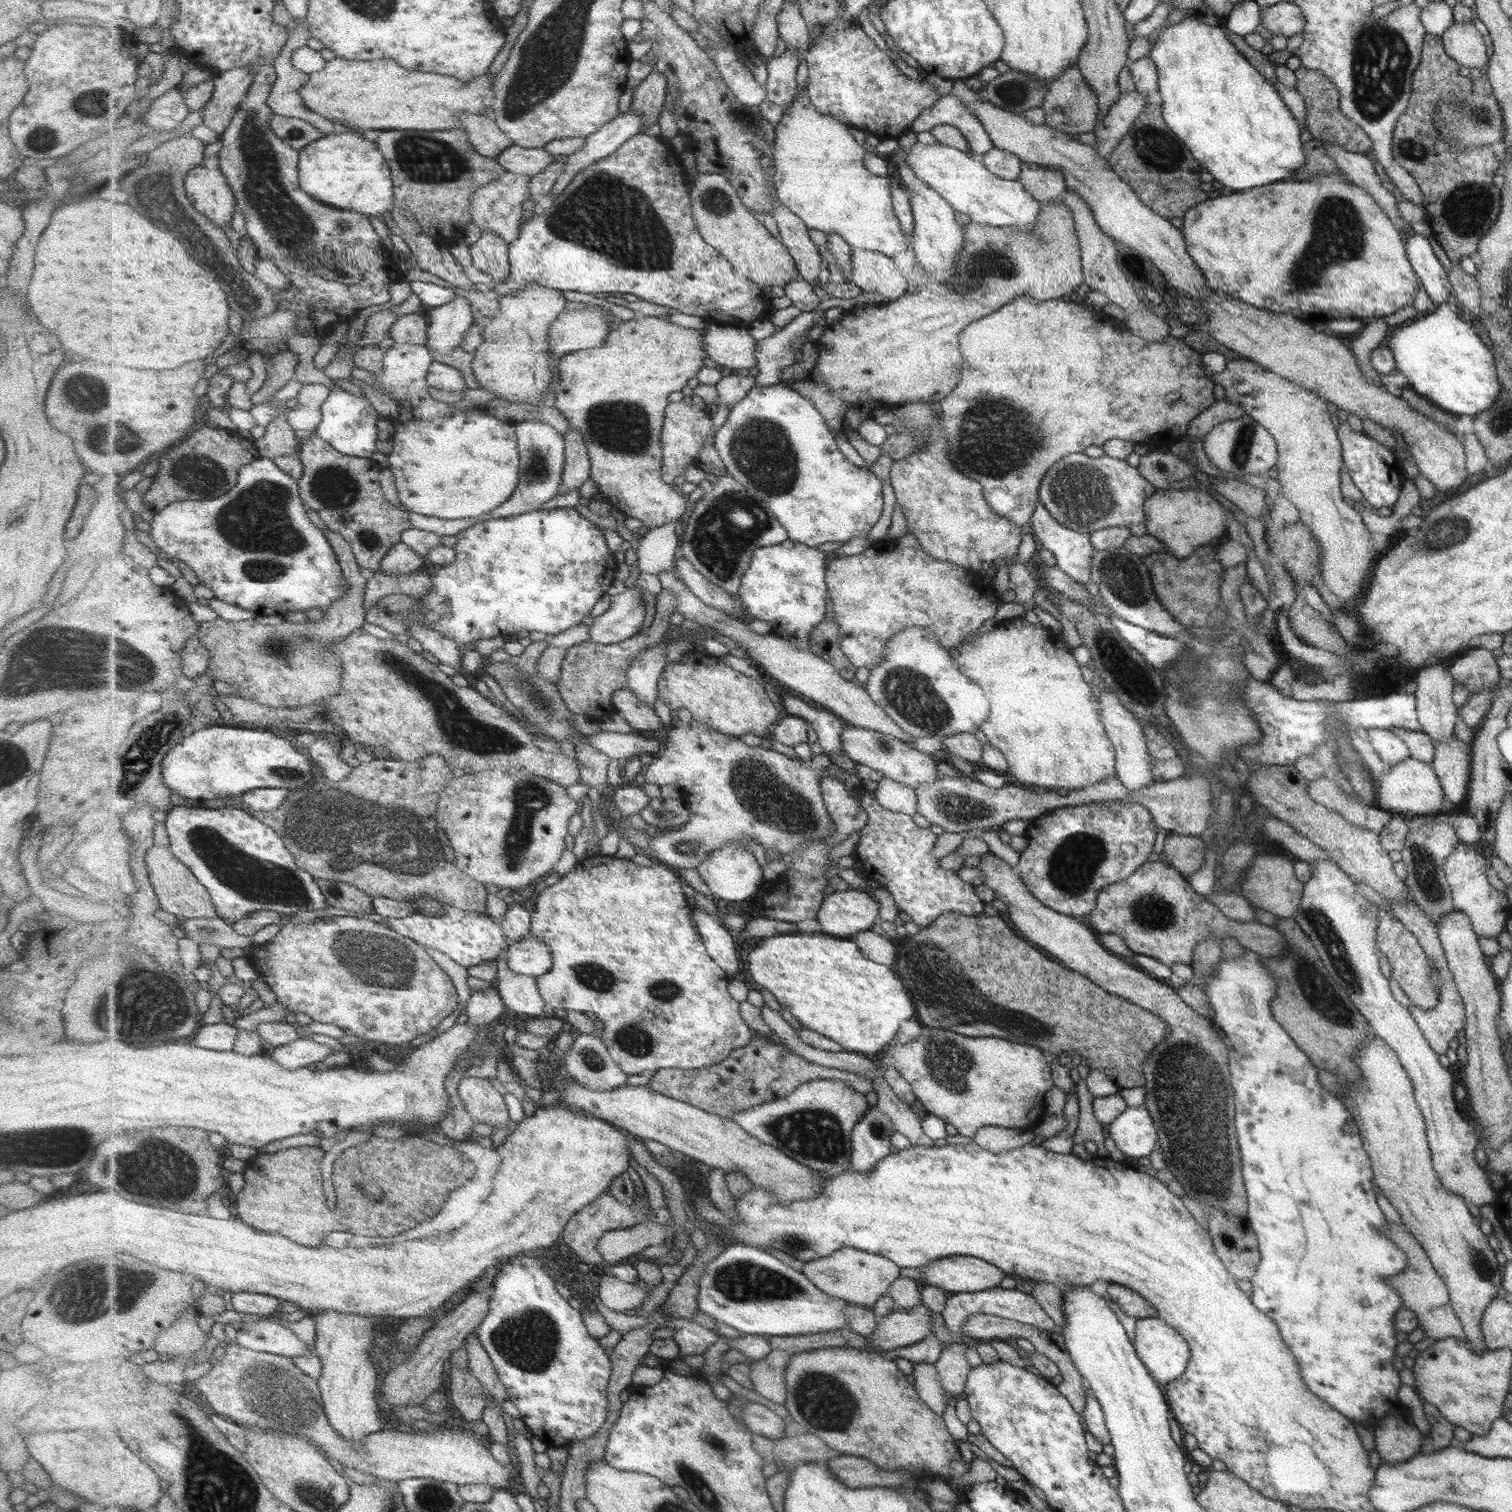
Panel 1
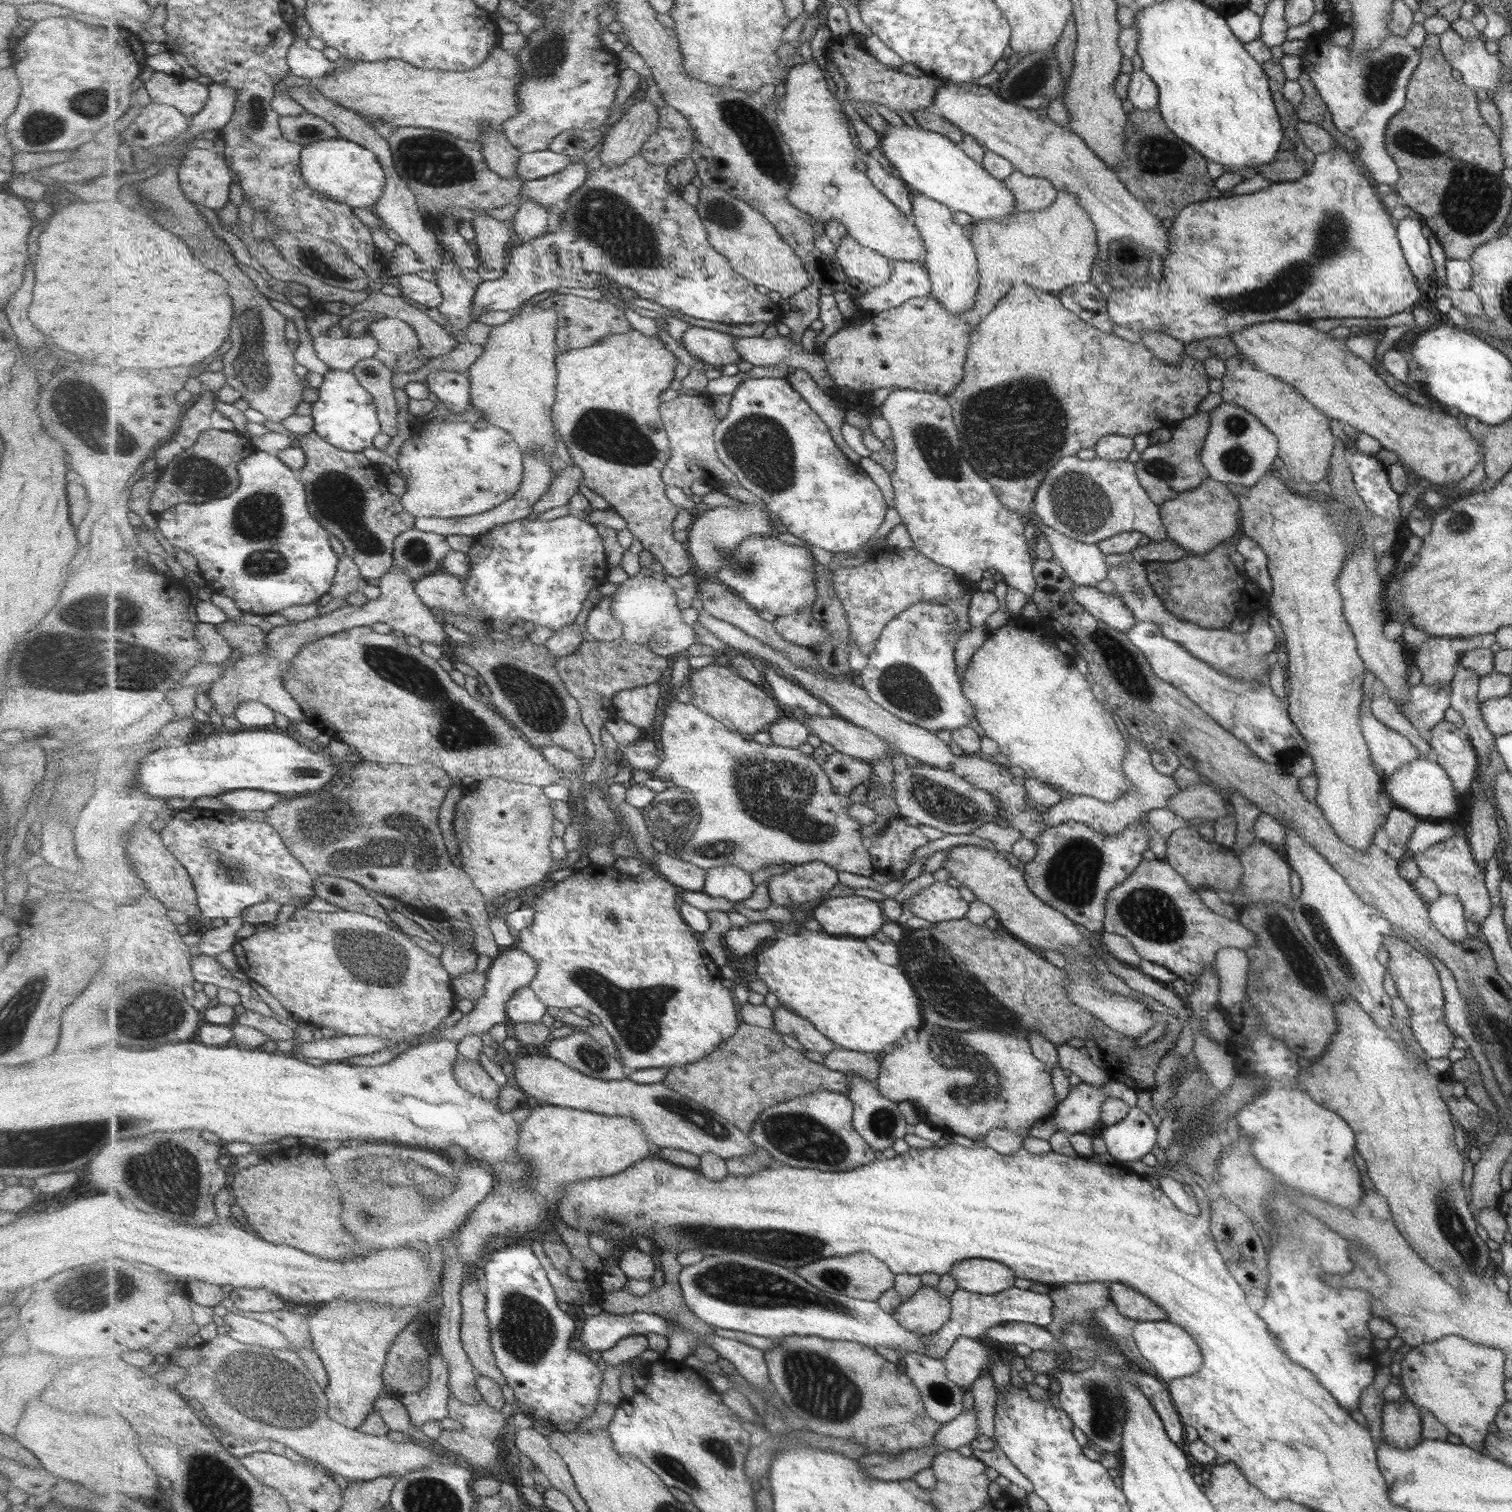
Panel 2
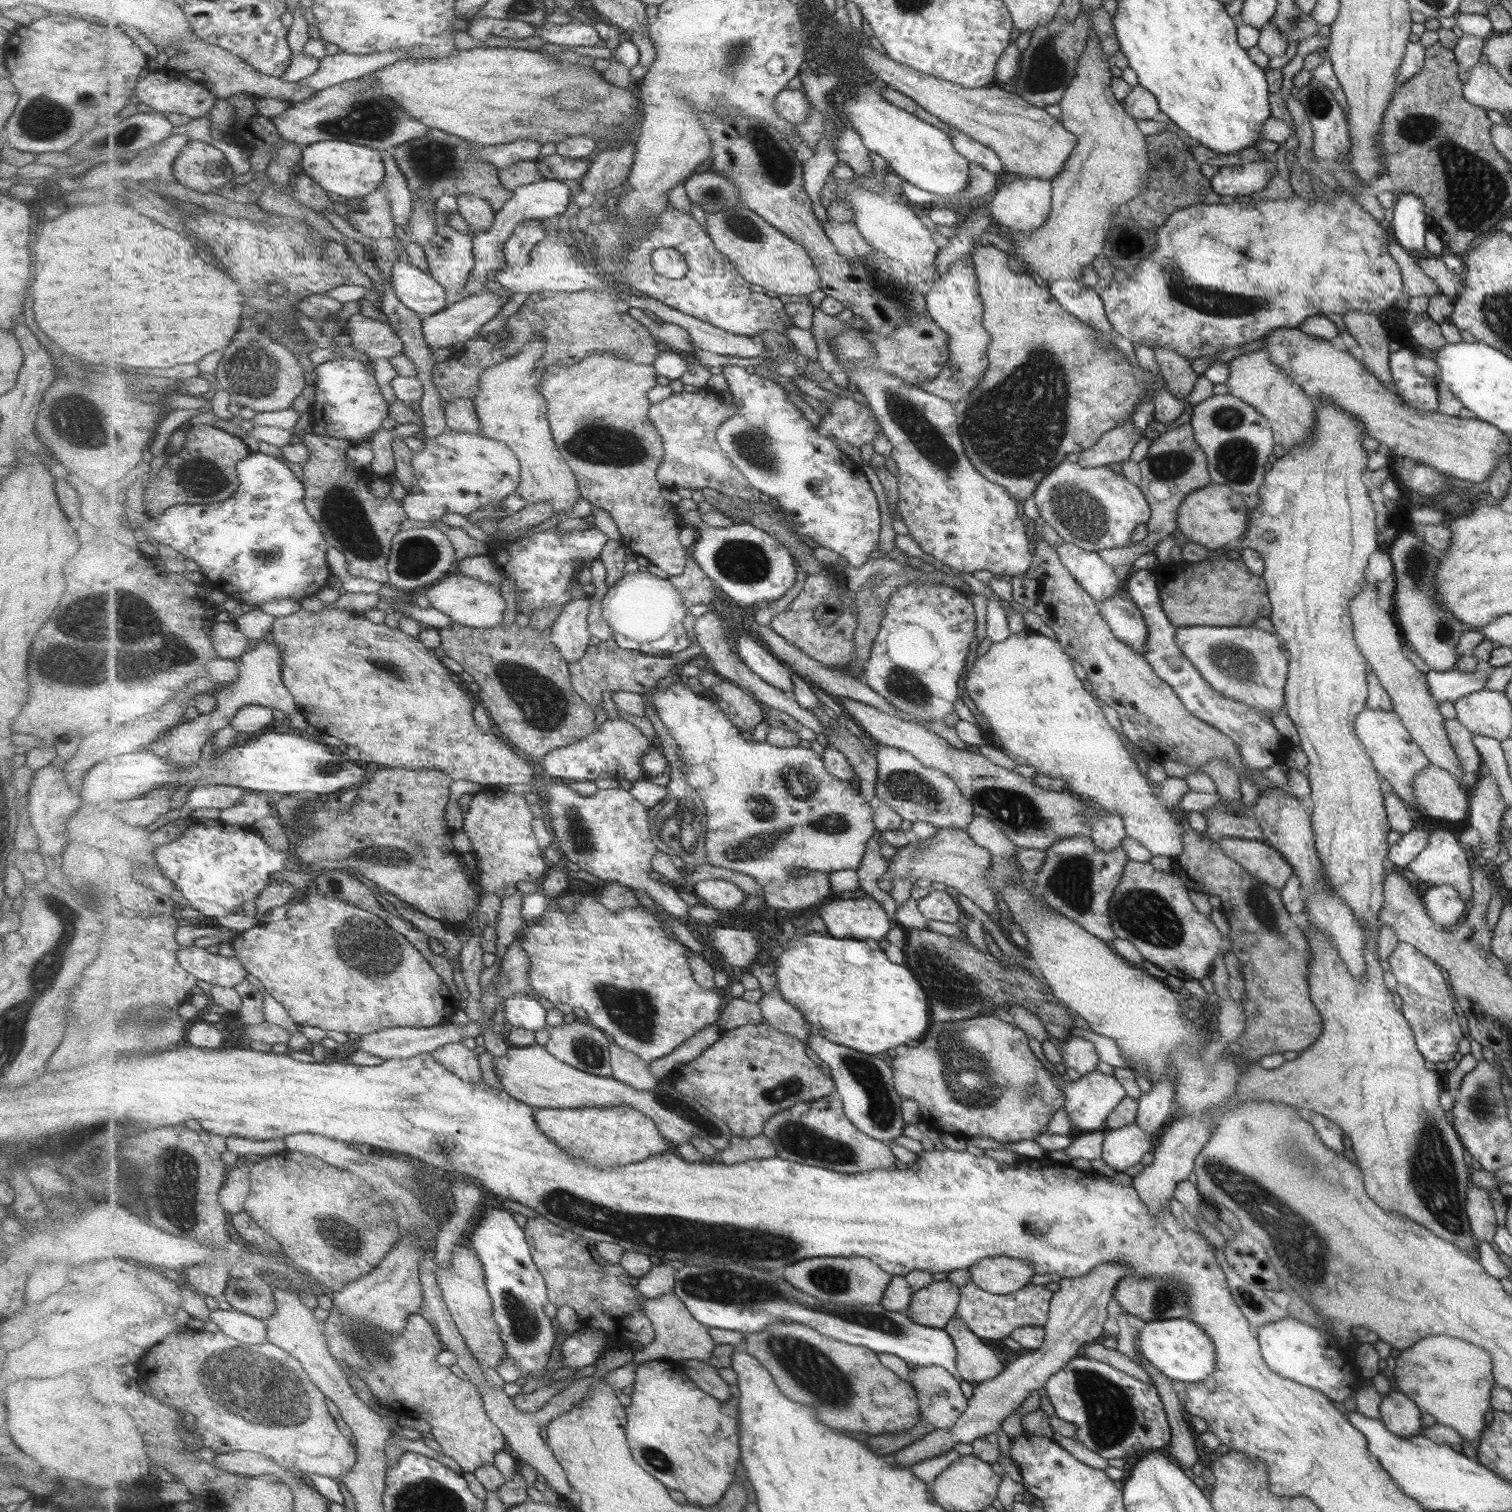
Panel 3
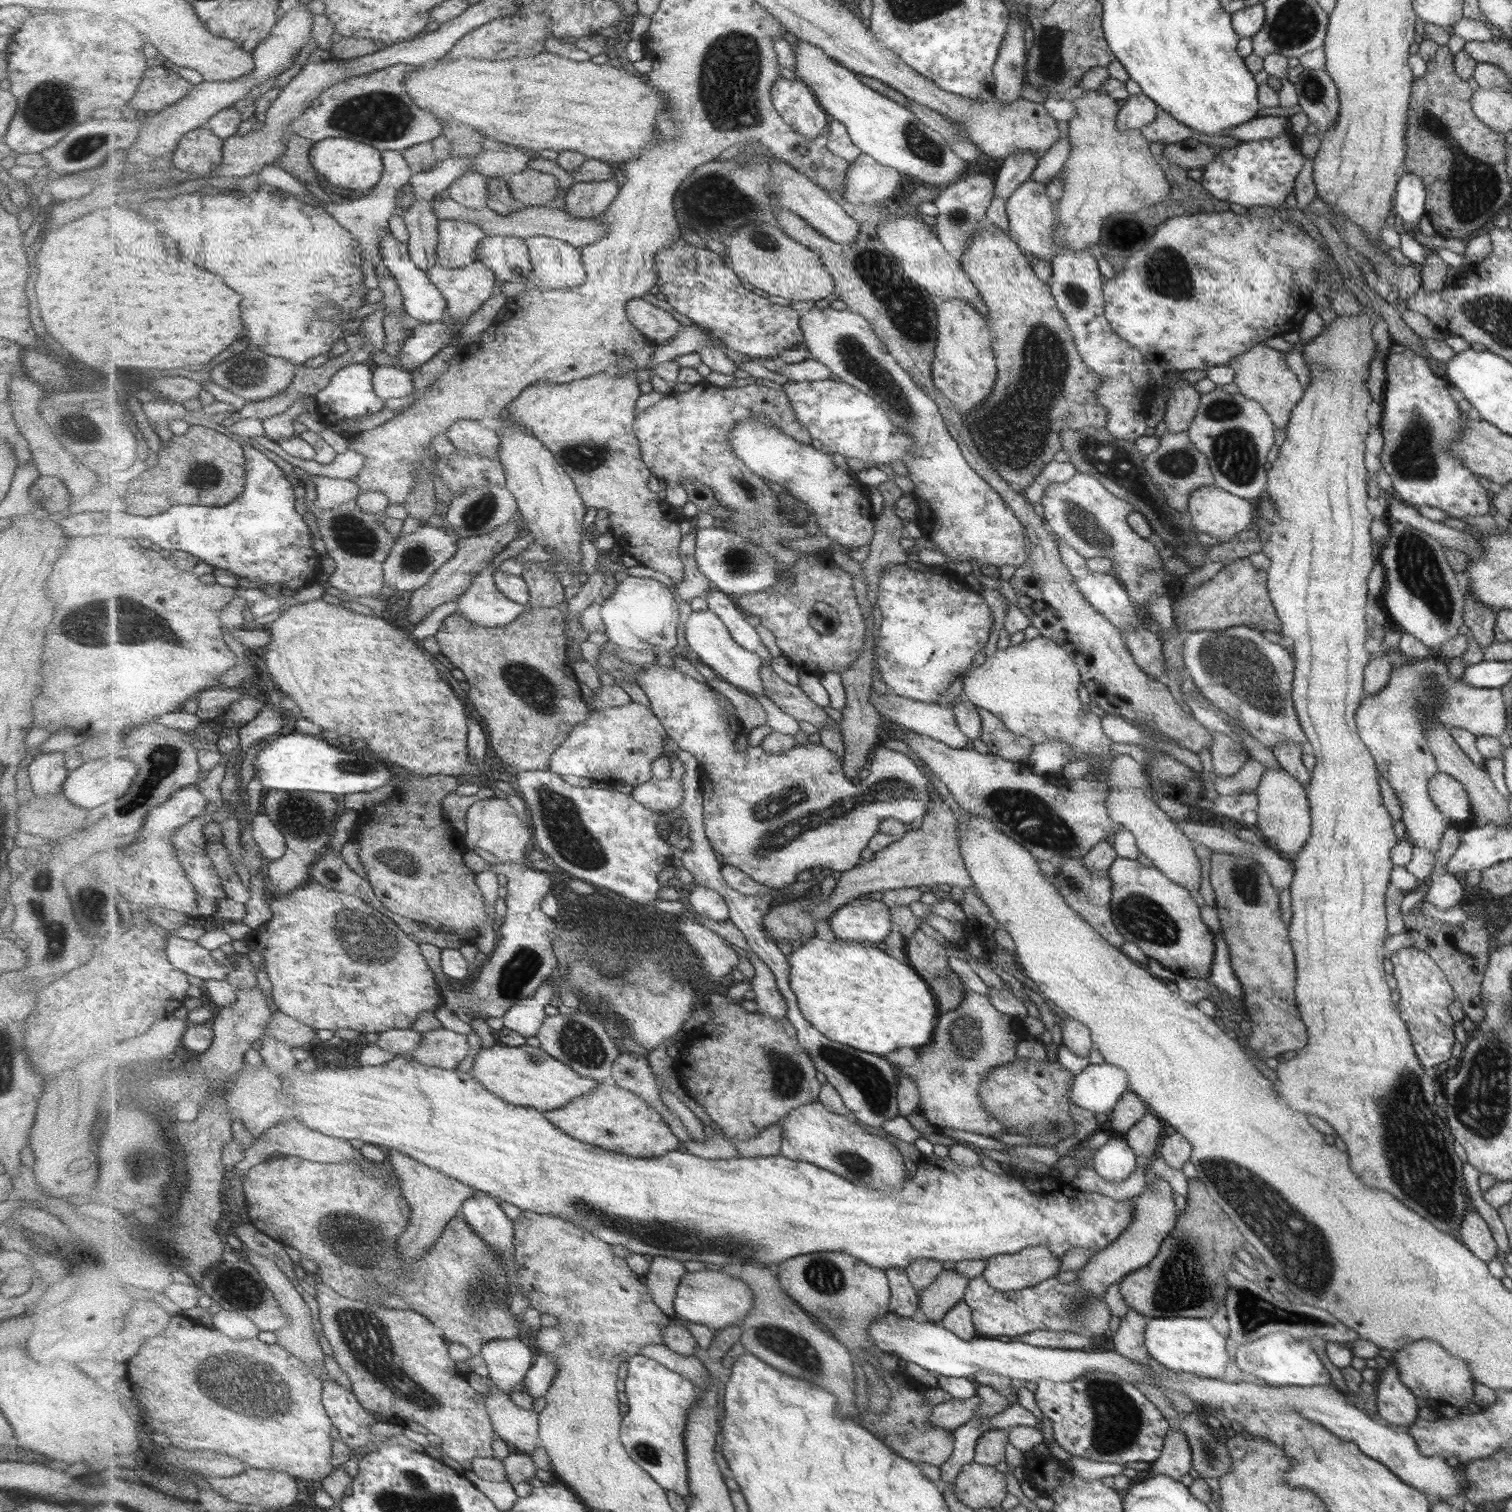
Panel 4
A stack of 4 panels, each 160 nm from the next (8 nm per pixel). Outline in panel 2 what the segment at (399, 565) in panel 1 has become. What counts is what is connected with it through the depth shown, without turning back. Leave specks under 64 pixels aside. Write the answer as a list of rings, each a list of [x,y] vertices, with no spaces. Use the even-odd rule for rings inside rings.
[[[400,568],[392,569],[381,578],[379,584],[381,593],[379,598],[367,601],[363,606],[342,605],[324,615],[312,616],[309,620],[300,623],[285,624],[274,627],[266,636],[266,649],[260,655],[251,655],[232,663],[226,668],[224,675],[213,683],[209,696],[214,702],[216,712],[223,716],[235,716],[236,708],[247,702],[255,700],[275,712],[285,715],[289,722],[307,721],[307,715],[301,708],[299,701],[286,689],[282,682],[282,672],[290,666],[294,656],[305,646],[317,639],[331,636],[355,627],[371,626],[375,622],[384,622],[391,625],[394,630],[404,635],[413,635],[422,642],[434,642],[439,646],[445,644],[447,634],[435,615],[418,595],[415,581],[409,574]]]

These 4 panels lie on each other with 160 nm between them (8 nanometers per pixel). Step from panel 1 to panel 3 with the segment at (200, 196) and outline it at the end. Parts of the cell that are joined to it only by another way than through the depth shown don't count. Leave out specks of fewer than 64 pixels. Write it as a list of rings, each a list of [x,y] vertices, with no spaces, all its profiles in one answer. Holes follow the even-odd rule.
[[[189,141],[174,167],[176,180],[185,188],[205,194],[218,192],[234,178],[225,154],[204,141]]]

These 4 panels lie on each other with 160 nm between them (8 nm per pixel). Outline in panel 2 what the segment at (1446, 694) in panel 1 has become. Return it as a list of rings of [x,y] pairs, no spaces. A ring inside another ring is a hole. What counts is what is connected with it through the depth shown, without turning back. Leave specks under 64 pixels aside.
[[[1451,637],[1427,638],[1416,648],[1414,667],[1421,671],[1421,684],[1437,685],[1449,684],[1454,670],[1459,665],[1459,657],[1451,647]]]

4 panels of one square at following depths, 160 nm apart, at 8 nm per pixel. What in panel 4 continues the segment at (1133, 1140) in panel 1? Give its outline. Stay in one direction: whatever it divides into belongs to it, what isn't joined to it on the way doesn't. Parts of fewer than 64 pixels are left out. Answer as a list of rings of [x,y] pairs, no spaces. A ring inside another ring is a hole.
[[[1123,1136],[1111,1137],[1094,1152],[1091,1162],[1093,1172],[1097,1172],[1103,1180],[1118,1185],[1133,1172],[1135,1154]]]

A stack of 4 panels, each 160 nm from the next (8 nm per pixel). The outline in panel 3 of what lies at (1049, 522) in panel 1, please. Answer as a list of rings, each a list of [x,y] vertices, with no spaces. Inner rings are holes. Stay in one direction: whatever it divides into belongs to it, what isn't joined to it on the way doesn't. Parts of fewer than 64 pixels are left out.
[[[1069,542],[1055,545],[1054,549],[1058,551],[1062,565],[1097,604],[1117,594],[1119,579],[1113,573],[1113,568],[1107,566],[1095,551],[1083,550]]]

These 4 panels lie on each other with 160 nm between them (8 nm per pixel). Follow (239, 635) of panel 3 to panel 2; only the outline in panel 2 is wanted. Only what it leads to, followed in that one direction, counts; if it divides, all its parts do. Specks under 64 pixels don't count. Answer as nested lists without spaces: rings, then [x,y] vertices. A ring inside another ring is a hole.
[[[199,622],[193,629],[196,638],[206,650],[201,663],[224,664],[230,662],[234,654],[233,645],[222,635],[216,625]]]

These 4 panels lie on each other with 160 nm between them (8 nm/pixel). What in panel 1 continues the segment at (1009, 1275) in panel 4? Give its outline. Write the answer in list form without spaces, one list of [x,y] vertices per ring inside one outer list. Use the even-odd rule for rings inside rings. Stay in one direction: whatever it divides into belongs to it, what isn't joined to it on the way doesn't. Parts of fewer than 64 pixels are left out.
[[[963,1255],[962,1257],[945,1257],[927,1265],[919,1266],[923,1274],[921,1286],[931,1285],[942,1288],[945,1292],[966,1293],[979,1292],[980,1290],[994,1289],[1005,1278],[1005,1274],[983,1259]]]

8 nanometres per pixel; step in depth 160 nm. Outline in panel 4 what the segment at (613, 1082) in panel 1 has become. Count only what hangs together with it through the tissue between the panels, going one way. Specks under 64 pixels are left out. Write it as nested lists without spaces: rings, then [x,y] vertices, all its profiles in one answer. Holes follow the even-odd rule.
[[[582,1010],[576,1014],[547,1016],[536,1037],[541,1041],[540,1047],[553,1058],[567,1063],[577,1074],[585,1078],[594,1078],[599,1083],[611,1081],[613,1065],[622,1053],[602,1023]]]

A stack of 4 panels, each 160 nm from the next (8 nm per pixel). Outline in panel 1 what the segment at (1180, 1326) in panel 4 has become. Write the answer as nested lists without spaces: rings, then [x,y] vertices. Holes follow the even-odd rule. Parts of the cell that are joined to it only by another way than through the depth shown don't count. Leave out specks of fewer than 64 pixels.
[[[1158,1317],[1137,1319],[1134,1323],[1134,1334],[1138,1357],[1161,1385],[1175,1380],[1185,1370],[1187,1361],[1190,1360],[1189,1344],[1174,1327],[1163,1322],[1163,1319]]]

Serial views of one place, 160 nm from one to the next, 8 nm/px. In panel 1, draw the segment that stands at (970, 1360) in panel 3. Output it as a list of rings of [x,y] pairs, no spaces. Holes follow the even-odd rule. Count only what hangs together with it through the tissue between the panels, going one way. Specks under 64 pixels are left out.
[[[959,1343],[942,1348],[941,1356],[933,1364],[942,1387],[955,1397],[960,1397],[964,1392],[964,1380],[971,1370],[971,1366],[963,1355],[965,1347],[964,1344]]]

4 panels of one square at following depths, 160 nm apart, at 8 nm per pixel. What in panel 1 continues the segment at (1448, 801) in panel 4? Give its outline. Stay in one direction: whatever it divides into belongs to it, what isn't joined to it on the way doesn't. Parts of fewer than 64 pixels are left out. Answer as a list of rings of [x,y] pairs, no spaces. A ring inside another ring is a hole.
[[[1408,757],[1389,768],[1389,772],[1375,781],[1374,794],[1377,809],[1390,812],[1407,812],[1408,816],[1437,814],[1443,804],[1443,792],[1432,766]]]

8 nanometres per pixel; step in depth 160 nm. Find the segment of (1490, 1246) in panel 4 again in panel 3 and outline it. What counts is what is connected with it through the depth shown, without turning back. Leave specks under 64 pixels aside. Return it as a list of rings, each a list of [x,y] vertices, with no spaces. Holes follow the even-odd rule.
[[[1472,1187],[1467,1191],[1467,1219],[1470,1222],[1470,1230],[1475,1234],[1476,1241],[1492,1244],[1494,1241],[1497,1220],[1494,1218],[1494,1202],[1492,1202],[1489,1190],[1481,1187]]]

